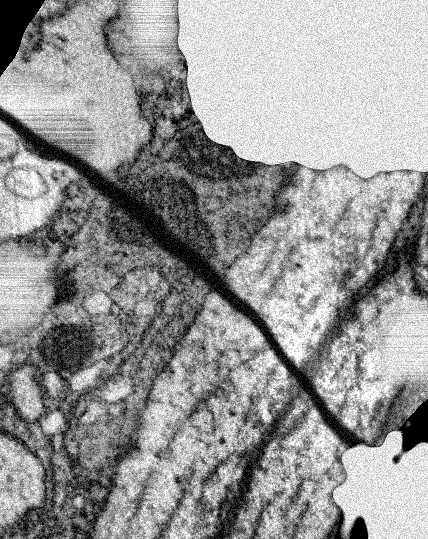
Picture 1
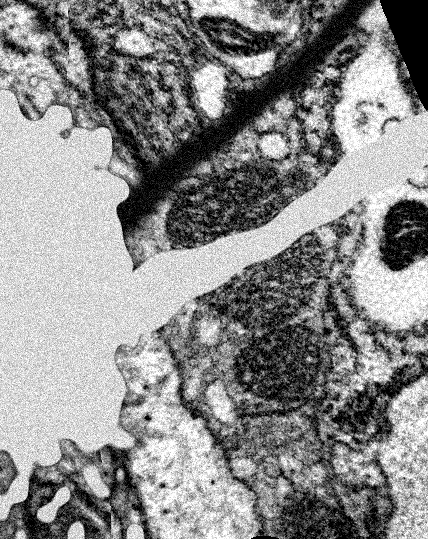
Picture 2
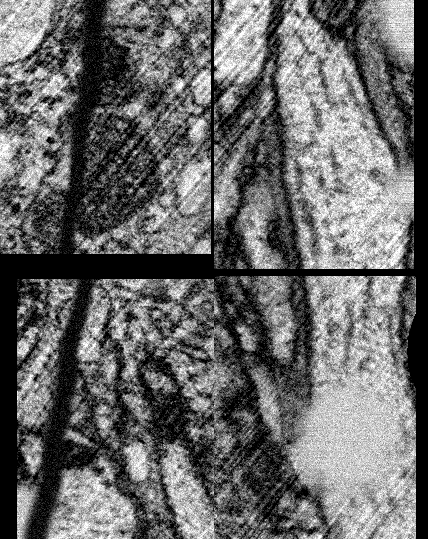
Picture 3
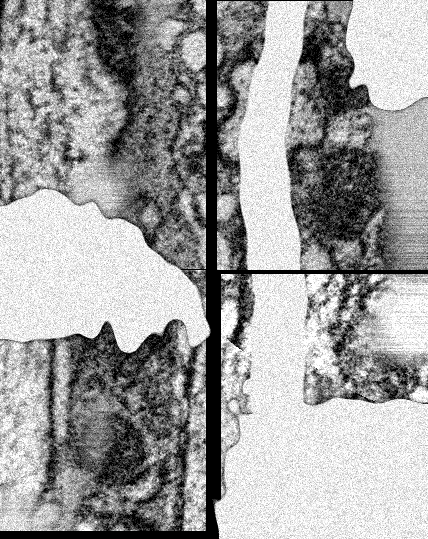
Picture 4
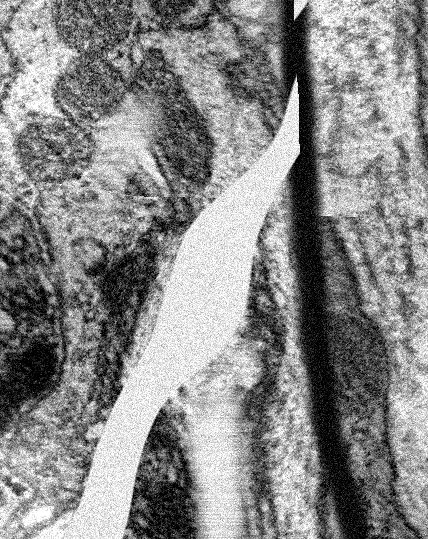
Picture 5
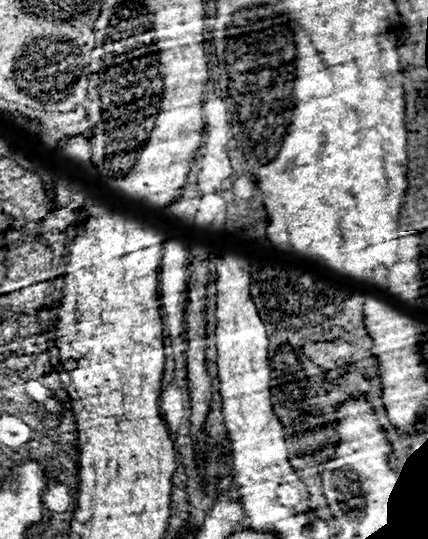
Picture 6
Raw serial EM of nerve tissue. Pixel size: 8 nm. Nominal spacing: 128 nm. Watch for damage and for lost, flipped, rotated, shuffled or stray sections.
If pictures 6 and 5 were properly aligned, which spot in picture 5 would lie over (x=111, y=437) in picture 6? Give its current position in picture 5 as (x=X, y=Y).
(x=183, y=513)

